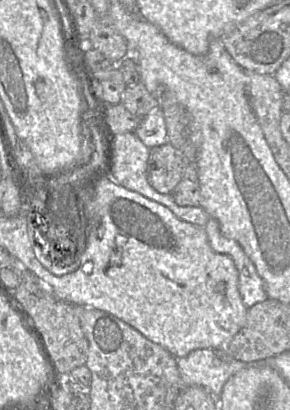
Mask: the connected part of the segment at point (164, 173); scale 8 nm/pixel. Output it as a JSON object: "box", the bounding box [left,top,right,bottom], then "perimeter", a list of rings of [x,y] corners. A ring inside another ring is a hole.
{"box":[147,143,188,194],"perimeter":[[[170,143],[151,148],[147,163],[149,184],[161,194],[171,194],[188,163]]]}

